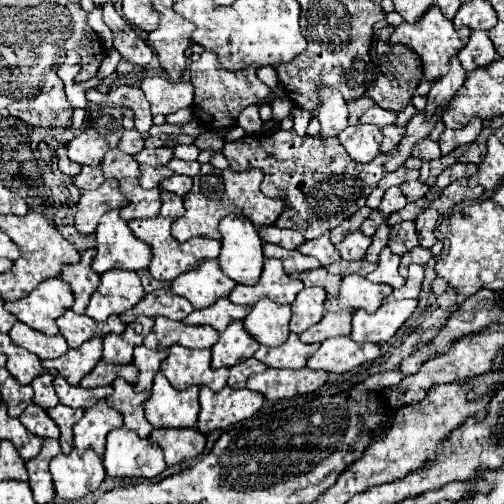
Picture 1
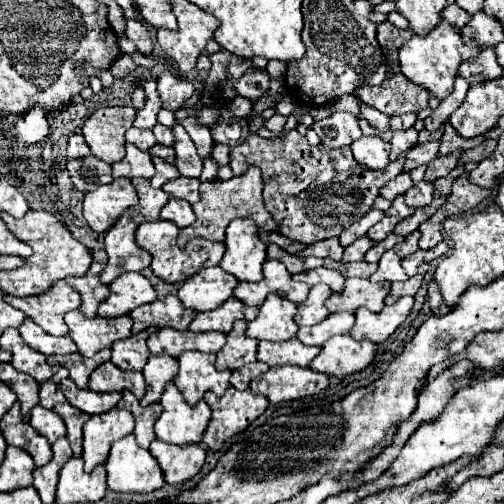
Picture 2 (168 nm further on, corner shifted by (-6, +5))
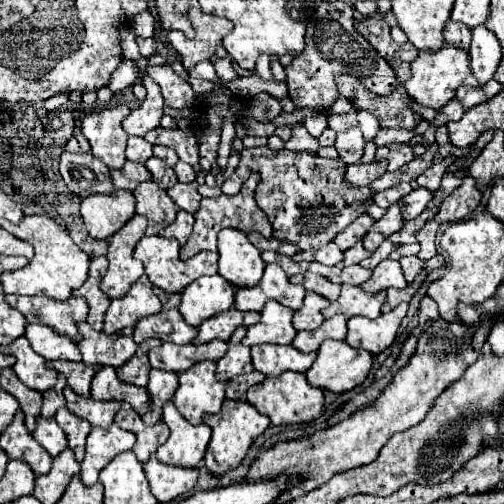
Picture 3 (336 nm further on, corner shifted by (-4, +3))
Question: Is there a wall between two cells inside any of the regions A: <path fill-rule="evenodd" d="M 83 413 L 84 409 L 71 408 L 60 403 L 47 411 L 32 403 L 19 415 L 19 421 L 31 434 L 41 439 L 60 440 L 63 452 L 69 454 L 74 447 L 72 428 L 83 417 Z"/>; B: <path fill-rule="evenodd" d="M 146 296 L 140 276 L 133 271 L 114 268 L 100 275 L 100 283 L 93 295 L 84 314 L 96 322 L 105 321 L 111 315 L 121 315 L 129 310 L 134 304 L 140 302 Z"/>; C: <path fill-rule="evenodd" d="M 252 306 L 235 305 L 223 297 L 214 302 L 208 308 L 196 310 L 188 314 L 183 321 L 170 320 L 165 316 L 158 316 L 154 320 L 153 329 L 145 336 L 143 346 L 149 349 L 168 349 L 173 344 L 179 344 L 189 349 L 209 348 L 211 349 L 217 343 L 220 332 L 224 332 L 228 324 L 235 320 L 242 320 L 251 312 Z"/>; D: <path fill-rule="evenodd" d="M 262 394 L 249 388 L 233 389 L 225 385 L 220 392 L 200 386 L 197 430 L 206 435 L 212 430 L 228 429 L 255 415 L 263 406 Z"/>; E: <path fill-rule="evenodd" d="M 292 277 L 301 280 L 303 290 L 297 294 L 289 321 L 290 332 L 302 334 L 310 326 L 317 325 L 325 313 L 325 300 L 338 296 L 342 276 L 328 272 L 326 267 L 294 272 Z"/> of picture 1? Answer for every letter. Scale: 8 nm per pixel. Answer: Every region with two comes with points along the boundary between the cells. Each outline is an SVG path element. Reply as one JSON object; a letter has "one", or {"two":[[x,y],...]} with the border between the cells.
{"A":{"two":[[46,411],[57,426],[58,438]]},"B":"one","C":{"two":[[182,322],[197,325],[207,323],[219,333]]},"D":"one","E":{"two":[[304,287],[310,285],[320,286],[329,297]]}}

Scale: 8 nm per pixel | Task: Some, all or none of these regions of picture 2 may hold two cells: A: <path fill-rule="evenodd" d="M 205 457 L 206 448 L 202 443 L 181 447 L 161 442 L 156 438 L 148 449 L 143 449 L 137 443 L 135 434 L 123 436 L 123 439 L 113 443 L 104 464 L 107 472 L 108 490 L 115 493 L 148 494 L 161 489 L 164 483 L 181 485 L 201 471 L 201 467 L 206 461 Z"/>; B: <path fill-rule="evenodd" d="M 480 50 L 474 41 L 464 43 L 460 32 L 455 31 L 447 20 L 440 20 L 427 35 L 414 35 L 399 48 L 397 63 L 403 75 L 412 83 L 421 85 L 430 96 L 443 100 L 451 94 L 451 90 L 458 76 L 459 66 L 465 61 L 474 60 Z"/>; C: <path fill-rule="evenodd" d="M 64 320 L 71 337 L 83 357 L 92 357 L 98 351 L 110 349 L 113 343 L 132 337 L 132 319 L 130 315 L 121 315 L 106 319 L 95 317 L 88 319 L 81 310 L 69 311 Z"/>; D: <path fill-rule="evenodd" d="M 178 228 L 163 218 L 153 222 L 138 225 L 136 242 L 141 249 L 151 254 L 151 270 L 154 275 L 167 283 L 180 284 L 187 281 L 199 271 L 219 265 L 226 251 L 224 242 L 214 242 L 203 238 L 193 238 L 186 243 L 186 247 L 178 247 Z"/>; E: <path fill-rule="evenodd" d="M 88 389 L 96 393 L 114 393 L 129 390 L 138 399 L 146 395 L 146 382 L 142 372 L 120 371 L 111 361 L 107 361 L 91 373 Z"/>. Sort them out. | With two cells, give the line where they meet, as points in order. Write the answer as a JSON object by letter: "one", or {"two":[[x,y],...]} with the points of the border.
{"A":{"two":[[148,449],[163,475],[164,482]]},"B":"one","C":"one","D":"one","E":"one"}

